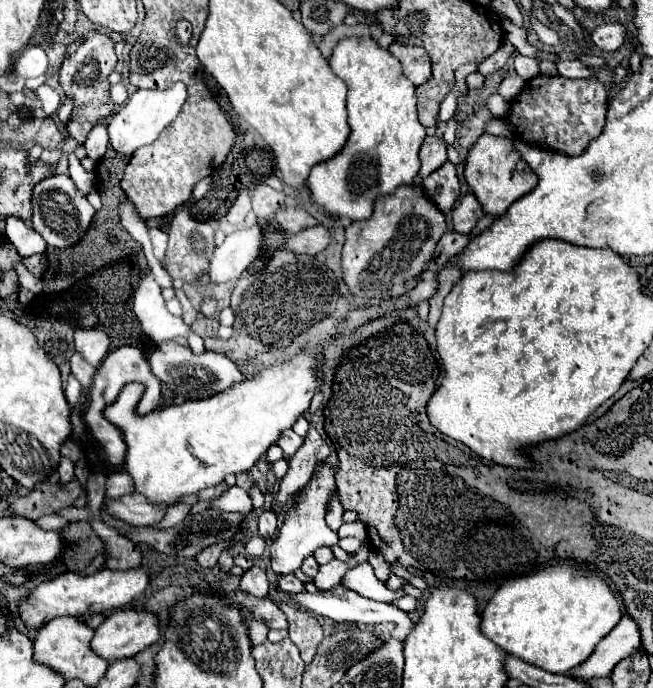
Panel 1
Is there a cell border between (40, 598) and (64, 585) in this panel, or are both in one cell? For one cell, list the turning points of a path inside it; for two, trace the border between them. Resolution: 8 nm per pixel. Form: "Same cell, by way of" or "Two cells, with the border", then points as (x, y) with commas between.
Same cell, by way of (55, 590)

